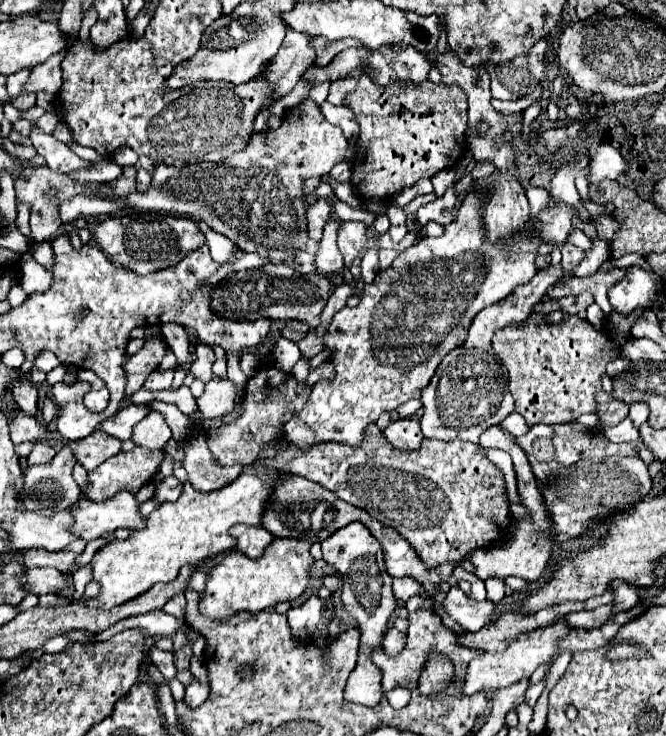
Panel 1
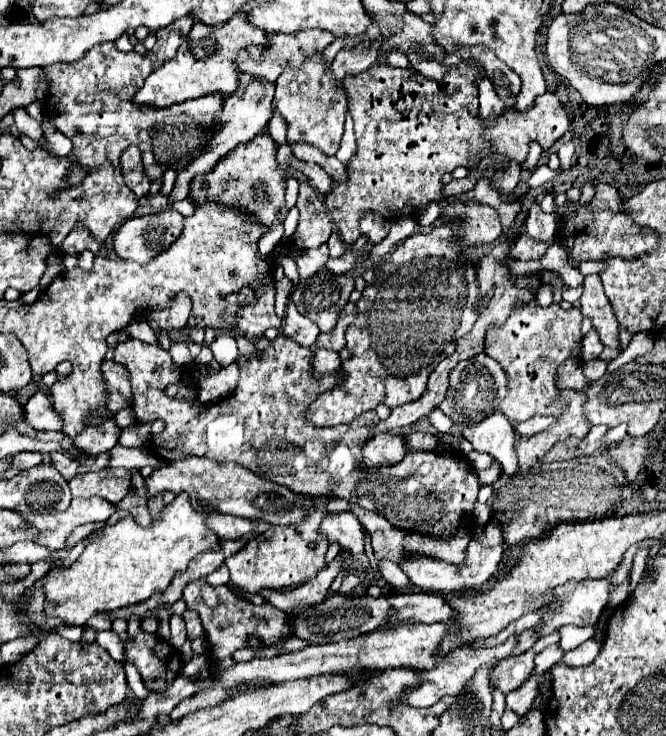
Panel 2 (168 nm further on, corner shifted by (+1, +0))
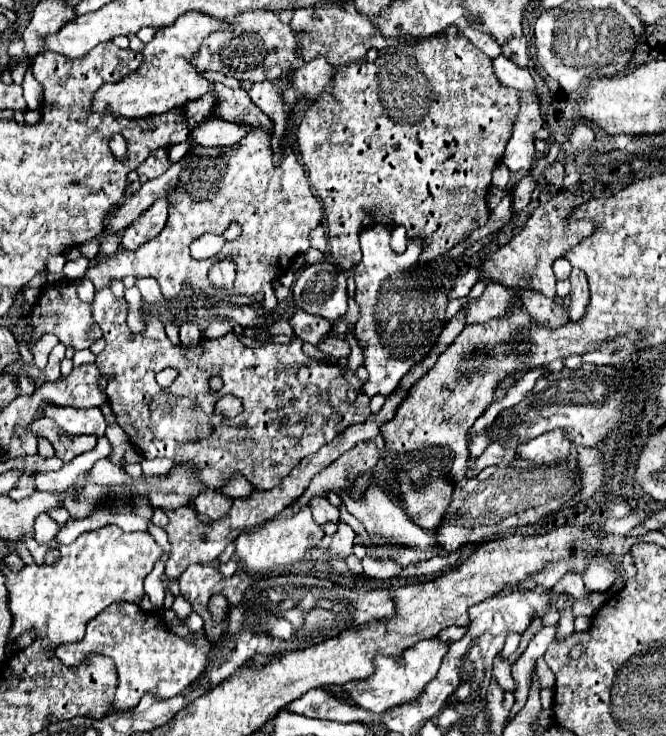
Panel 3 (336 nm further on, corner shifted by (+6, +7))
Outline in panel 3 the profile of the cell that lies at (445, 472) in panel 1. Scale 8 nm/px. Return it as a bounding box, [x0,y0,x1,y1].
[92,288,370,490]

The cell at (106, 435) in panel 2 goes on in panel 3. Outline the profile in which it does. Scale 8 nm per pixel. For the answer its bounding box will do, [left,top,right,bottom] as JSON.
[32,418,96,462]

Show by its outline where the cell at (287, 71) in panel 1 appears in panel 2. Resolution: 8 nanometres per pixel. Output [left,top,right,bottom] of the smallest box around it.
[169,75,275,201]

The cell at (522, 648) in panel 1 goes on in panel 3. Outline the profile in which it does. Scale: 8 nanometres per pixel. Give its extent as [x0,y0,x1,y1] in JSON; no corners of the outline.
[340,638,448,714]

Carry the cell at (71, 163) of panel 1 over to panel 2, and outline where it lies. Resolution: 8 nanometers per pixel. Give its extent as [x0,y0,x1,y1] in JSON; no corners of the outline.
[13,109,47,149]

